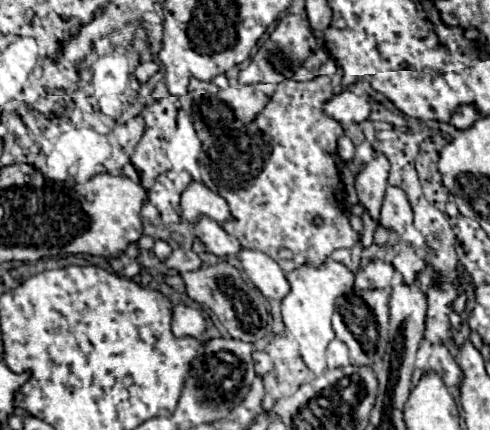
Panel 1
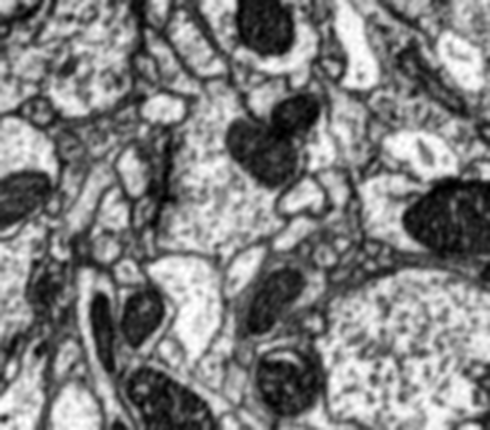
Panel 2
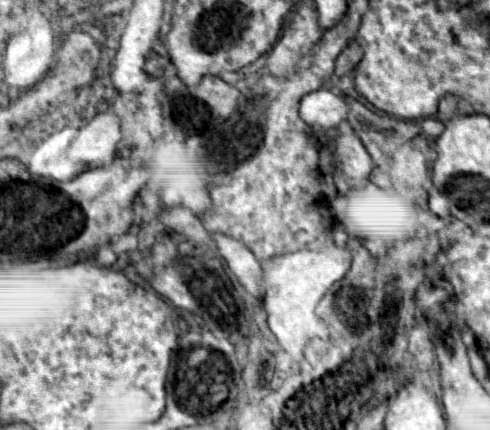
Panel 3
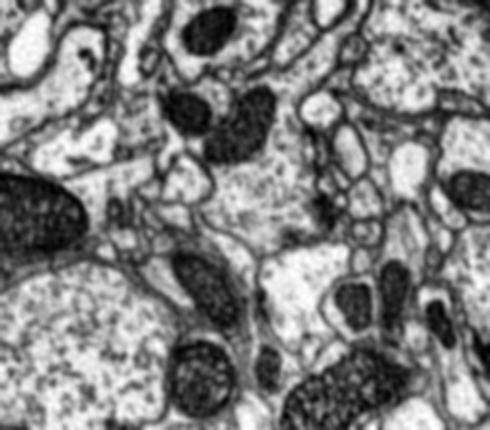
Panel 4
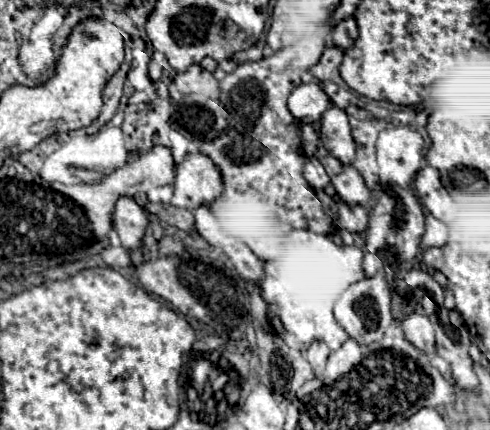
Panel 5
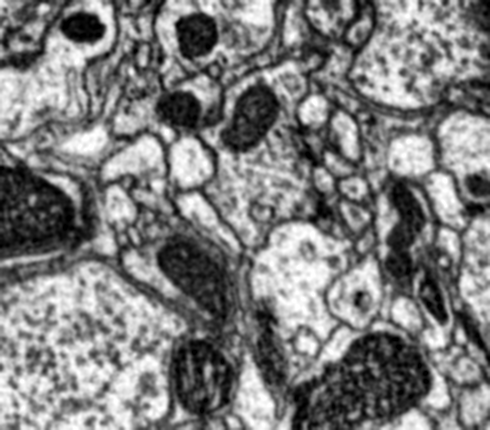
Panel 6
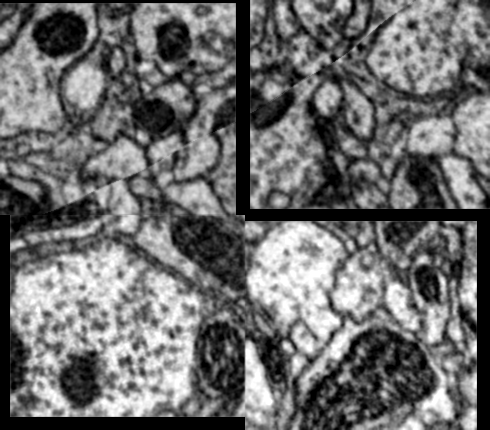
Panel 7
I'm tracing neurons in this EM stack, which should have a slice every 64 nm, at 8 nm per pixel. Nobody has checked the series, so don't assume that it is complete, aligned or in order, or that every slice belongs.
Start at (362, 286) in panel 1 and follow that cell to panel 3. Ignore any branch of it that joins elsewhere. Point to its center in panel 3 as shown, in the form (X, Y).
(364, 264)

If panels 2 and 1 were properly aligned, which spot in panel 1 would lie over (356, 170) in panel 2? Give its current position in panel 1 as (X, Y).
(148, 168)

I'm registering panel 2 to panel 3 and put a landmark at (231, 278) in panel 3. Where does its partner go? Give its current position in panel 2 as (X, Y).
(258, 278)

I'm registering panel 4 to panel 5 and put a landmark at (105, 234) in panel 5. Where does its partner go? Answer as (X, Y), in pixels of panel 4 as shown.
(95, 226)

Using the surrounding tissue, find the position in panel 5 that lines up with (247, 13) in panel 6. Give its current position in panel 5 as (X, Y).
(237, 5)

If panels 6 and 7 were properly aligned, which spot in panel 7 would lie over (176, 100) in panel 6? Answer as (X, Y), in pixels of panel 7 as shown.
(154, 108)

